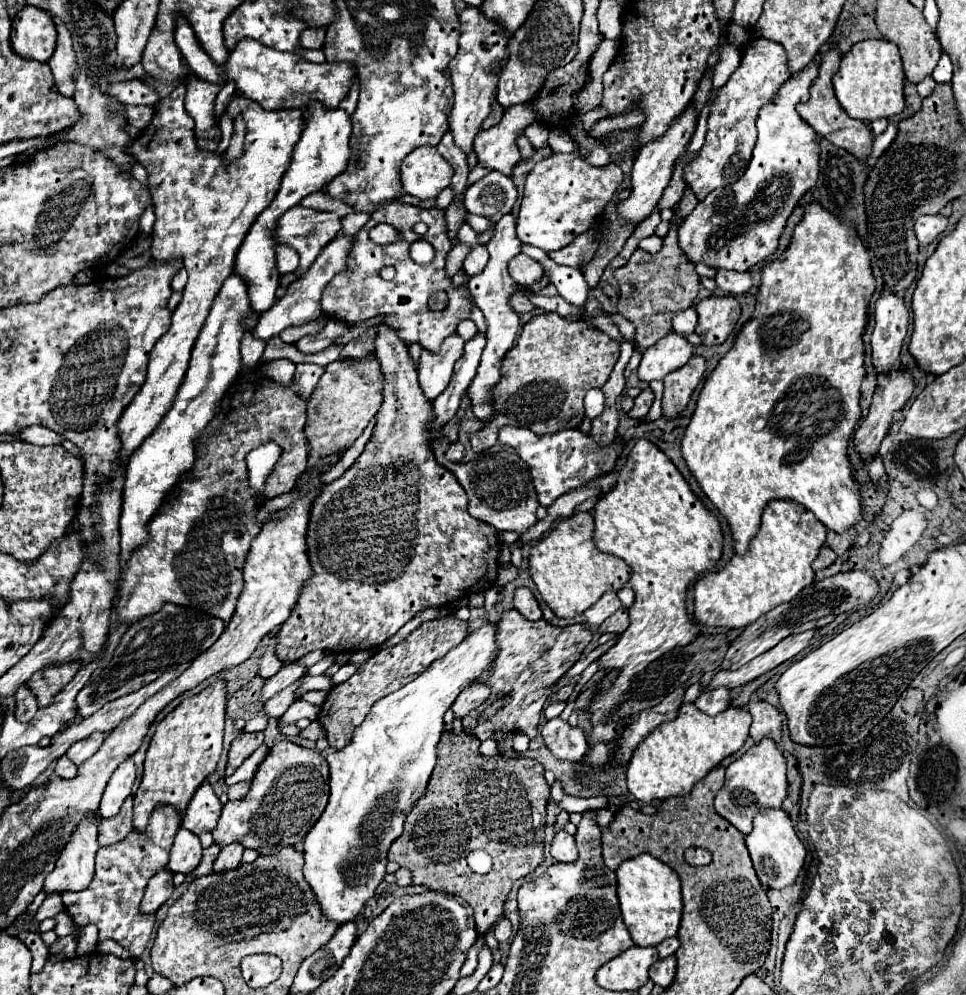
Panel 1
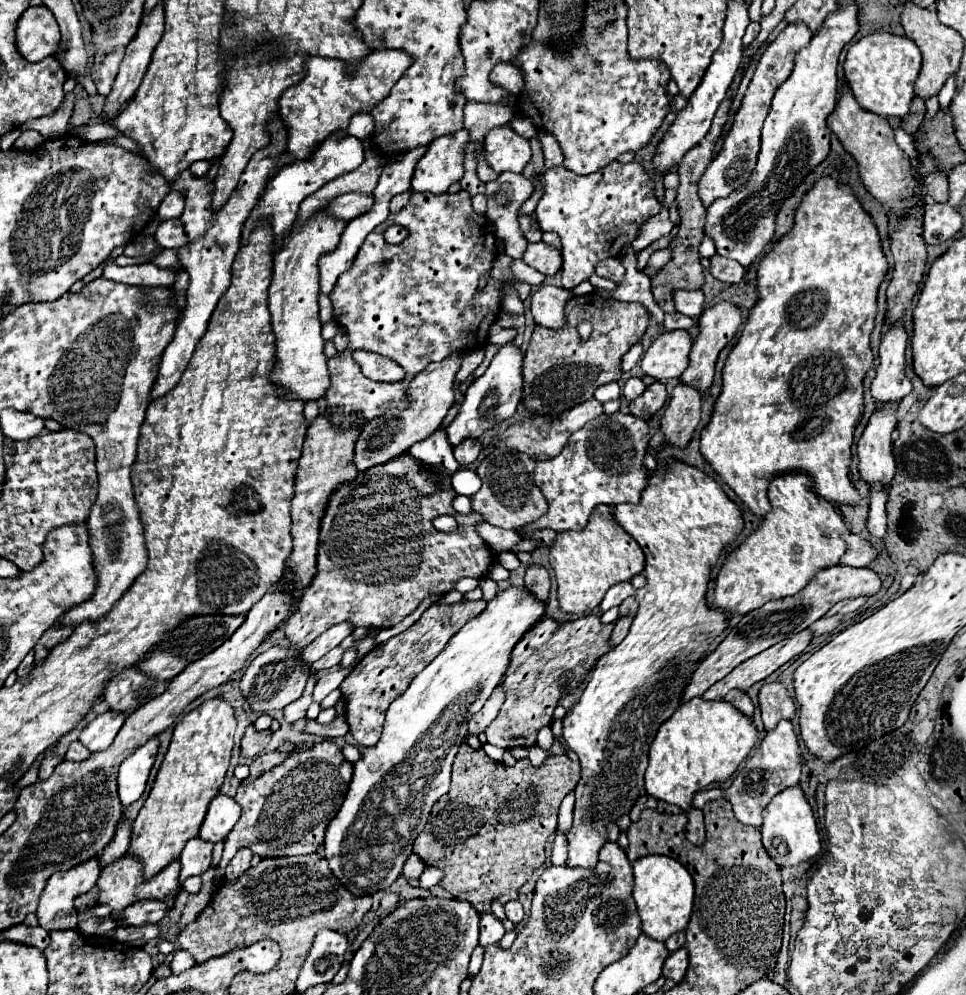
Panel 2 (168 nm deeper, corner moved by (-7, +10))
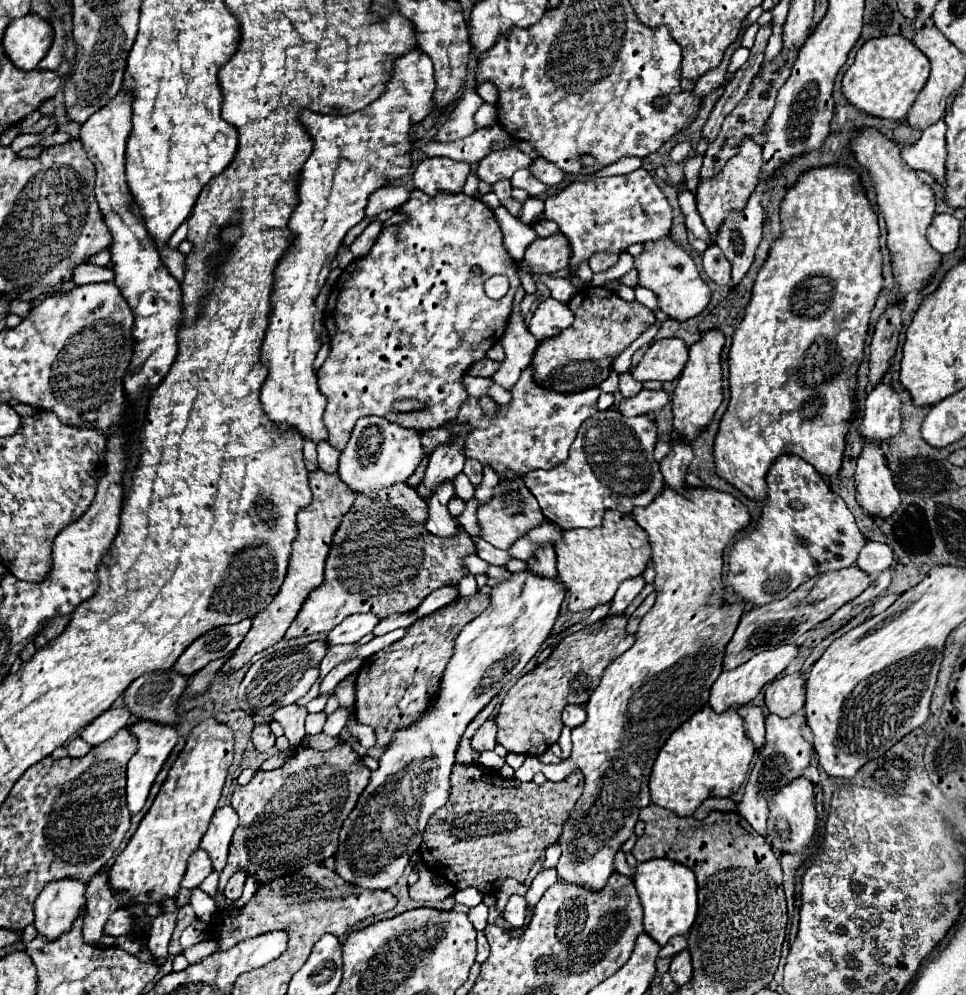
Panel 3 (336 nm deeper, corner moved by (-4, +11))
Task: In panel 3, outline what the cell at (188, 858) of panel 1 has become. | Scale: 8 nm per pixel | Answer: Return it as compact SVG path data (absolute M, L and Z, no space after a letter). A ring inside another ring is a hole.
M197 849L191 857L189 857L189 865L187 865L187 873L181 881L181 887L185 889L195 889L199 887L199 883L211 873L211 861L209 861L209 853L205 853L203 849Z

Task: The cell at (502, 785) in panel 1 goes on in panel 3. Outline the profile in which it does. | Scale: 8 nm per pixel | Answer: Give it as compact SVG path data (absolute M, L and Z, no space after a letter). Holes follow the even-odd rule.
M455 765L451 773L451 795L447 803L433 813L423 833L421 859L431 869L431 873L443 877L455 889L475 887L483 895L495 895L501 889L503 881L509 877L523 883L541 853L559 839L563 823L581 797L581 789L583 777L579 771L569 775L561 783L545 781L543 785L537 785L533 781L523 783L517 779L503 779L497 771L487 767Z

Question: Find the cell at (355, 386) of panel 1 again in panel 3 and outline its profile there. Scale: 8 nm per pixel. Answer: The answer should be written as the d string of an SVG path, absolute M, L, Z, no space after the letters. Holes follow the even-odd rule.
M315 471L315 473L309 473L309 481L311 481L311 491L313 491L313 501L307 509L301 509L297 515L299 533L297 533L297 539L293 541L293 553L289 559L289 571L287 571L285 583L283 583L281 591L277 593L277 597L267 605L267 609L263 613L255 615L251 631L247 633L243 643L231 653L231 657L221 667L223 675L231 675L231 673L239 671L243 665L247 665L251 661L253 655L279 643L283 639L285 631L289 629L289 625L293 623L293 619L297 617L307 595L323 583L325 559L327 559L331 543L333 543L333 533L337 531L337 525L341 525L341 517L353 507L355 495L343 485L343 481L339 481L337 475Z

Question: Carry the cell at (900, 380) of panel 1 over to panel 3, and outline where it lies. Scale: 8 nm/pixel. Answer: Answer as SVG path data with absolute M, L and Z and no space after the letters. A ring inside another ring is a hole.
M877 445L863 447L855 471L855 487L857 503L869 517L889 519L901 505L899 491L893 483L885 457L881 455L881 447Z

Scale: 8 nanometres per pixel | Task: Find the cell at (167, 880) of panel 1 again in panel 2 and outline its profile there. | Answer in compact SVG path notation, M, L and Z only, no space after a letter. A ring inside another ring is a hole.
M140 900L124 910L124 914L116 920L118 926L142 926L142 924L156 924L168 914L168 902L164 900Z

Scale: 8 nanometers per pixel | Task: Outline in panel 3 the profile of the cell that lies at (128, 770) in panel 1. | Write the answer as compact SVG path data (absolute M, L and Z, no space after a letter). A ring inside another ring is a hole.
M137 719L133 725L131 725L131 733L135 735L137 743L139 743L139 749L137 753L129 759L129 765L127 765L127 805L129 805L129 811L131 813L139 813L147 801L147 795L149 795L149 789L151 785L155 783L155 777L157 773L161 771L163 763L167 761L169 753L173 751L173 747L177 745L177 731L171 727L171 725L161 725L161 723L153 723L153 721L147 721L147 719Z

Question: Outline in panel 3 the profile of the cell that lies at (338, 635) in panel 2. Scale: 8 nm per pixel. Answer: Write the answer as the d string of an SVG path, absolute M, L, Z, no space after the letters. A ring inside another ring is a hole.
M365 613L365 615L349 615L343 623L339 623L327 637L329 645L339 645L339 643L357 643L361 637L373 633L375 625L381 621L375 613Z

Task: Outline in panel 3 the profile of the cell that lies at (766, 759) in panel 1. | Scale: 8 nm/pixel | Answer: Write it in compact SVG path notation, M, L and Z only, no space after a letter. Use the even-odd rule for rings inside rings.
M769 715L767 717L767 741L763 751L757 755L759 759L755 761L749 779L745 783L745 795L743 801L737 805L739 815L743 815L749 825L759 833L759 835L767 835L767 799L781 787L787 785L789 781L797 779L803 775L805 767L811 761L811 743L801 735L801 727L803 727L803 717L799 715L791 715L791 717L777 717L777 715Z

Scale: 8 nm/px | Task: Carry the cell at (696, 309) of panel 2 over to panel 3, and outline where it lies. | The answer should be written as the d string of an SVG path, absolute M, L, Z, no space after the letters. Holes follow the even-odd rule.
M671 235L663 237L661 241L643 243L643 251L635 257L633 269L639 275L637 285L651 289L657 295L657 305L663 313L669 315L669 319L675 321L693 319L709 305L711 291L707 283L701 279L693 257Z

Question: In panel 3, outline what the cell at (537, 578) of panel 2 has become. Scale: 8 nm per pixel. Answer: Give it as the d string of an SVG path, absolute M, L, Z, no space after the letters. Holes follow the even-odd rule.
M545 543L545 545L539 545L533 553L533 557L527 561L529 569L541 577L549 577L549 579L555 579L557 577L557 557L555 557L555 547L553 543Z

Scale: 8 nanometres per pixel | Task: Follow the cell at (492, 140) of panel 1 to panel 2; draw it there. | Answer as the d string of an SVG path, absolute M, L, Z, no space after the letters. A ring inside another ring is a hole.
M502 126L500 130L490 130L484 140L486 160L496 172L522 172L530 160L530 144L526 138L518 136L512 128Z

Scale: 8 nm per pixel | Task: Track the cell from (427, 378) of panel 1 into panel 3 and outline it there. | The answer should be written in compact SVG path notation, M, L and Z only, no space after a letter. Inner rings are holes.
M361 417L347 447L339 459L339 477L353 493L365 493L371 499L377 497L379 489L405 481L421 463L423 447L421 433L415 429L403 429L381 417Z

